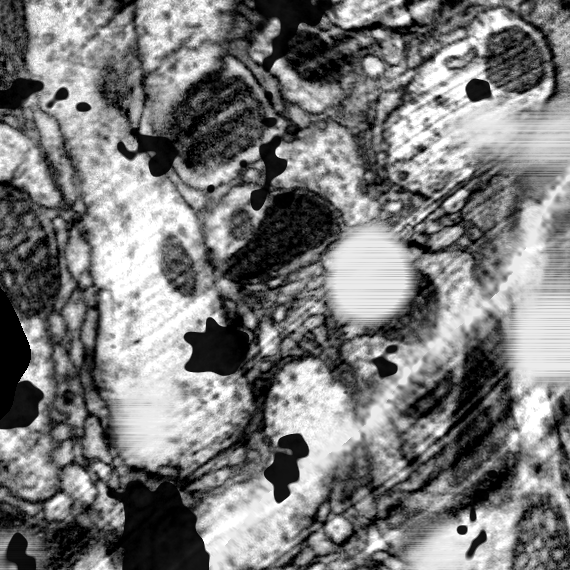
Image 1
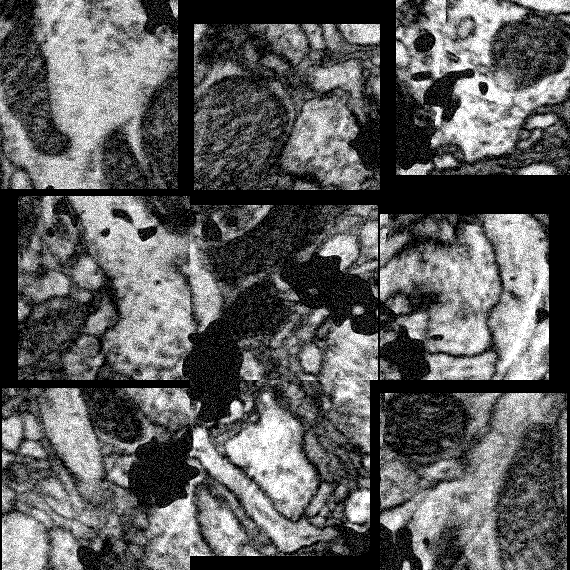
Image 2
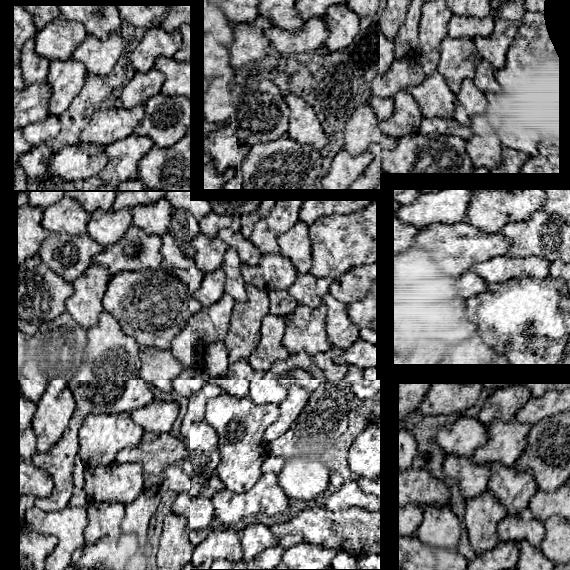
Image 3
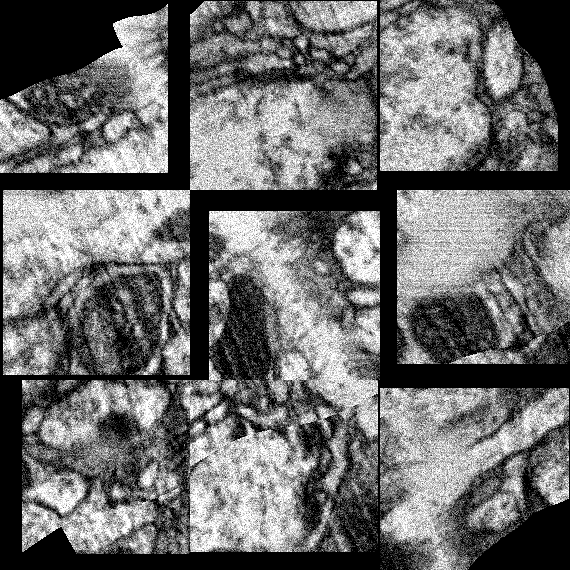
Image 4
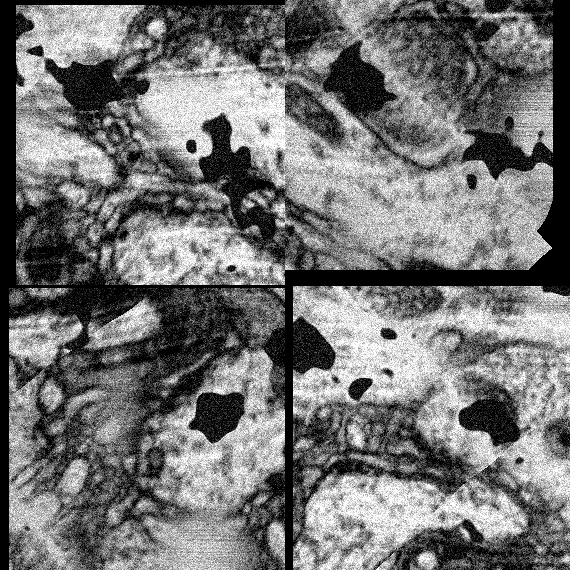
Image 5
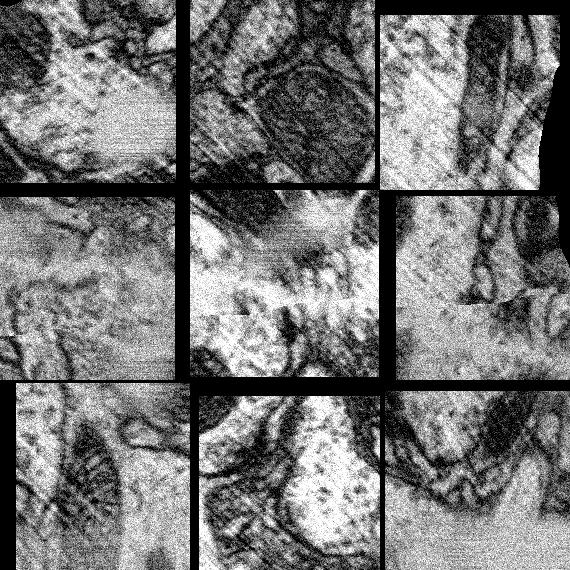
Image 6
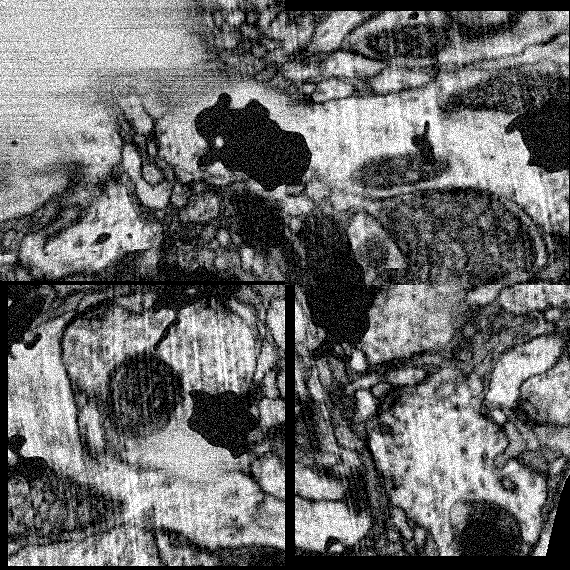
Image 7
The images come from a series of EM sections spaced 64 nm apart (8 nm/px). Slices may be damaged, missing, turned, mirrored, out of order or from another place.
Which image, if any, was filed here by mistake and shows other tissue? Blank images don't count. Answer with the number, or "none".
3

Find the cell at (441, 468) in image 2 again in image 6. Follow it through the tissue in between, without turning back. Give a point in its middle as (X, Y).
(140, 434)

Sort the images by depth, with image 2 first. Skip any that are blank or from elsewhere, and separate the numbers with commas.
2, 7, 6, 5, 4, 1

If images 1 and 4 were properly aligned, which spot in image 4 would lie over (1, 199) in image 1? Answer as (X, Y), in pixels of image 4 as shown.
(19, 103)

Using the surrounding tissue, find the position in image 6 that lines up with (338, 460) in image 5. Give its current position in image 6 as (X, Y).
(278, 530)

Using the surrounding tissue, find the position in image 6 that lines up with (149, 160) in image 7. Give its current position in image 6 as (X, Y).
(416, 453)

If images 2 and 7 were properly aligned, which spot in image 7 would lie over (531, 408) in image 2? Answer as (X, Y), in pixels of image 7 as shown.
(146, 496)

